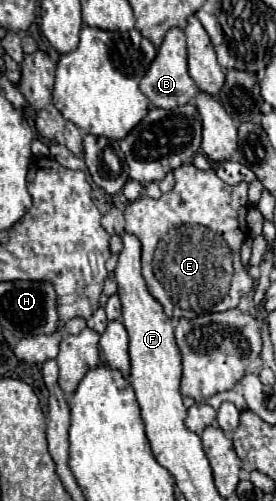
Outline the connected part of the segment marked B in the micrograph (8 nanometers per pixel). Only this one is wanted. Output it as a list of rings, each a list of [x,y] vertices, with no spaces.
[[[174,27],[166,33],[164,43],[158,47],[158,55],[154,59],[154,63],[150,65],[150,69],[146,71],[146,75],[142,77],[142,93],[148,97],[148,101],[154,107],[162,107],[162,109],[170,109],[170,107],[178,107],[184,103],[190,103],[196,95],[198,95],[198,87],[194,85],[194,81],[188,75],[188,63],[186,63],[186,35],[182,29]]]

